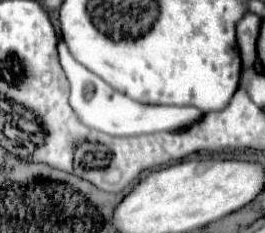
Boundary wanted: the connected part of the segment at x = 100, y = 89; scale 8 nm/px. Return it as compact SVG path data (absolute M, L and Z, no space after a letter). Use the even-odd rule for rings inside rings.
M59 42L59 60L61 66L69 78L71 84L71 96L69 104L79 116L79 120L99 132L105 132L109 136L137 136L137 134L153 134L159 130L179 130L185 126L191 126L195 118L201 118L201 110L195 106L159 106L159 104L143 104L137 100L131 100L119 90L113 90L105 80L101 80L97 74L89 72L85 66L81 66L67 50L65 42Z

